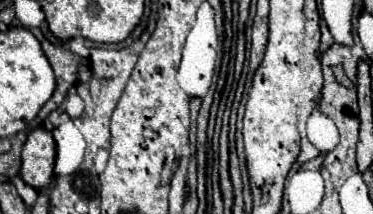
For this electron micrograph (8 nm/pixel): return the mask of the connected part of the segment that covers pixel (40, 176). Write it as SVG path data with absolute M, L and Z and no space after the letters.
M35 128L27 134L21 152L21 178L35 190L43 190L53 180L55 140L47 128Z

